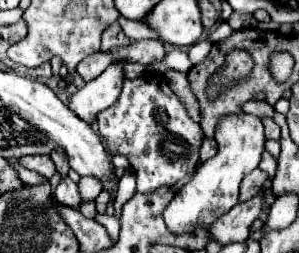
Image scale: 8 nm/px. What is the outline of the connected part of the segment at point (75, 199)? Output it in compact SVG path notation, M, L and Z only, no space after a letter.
M62 178L60 180L60 184L56 186L56 192L54 192L54 198L62 206L70 206L70 208L76 208L80 204L80 196L78 196L76 184L70 178Z

